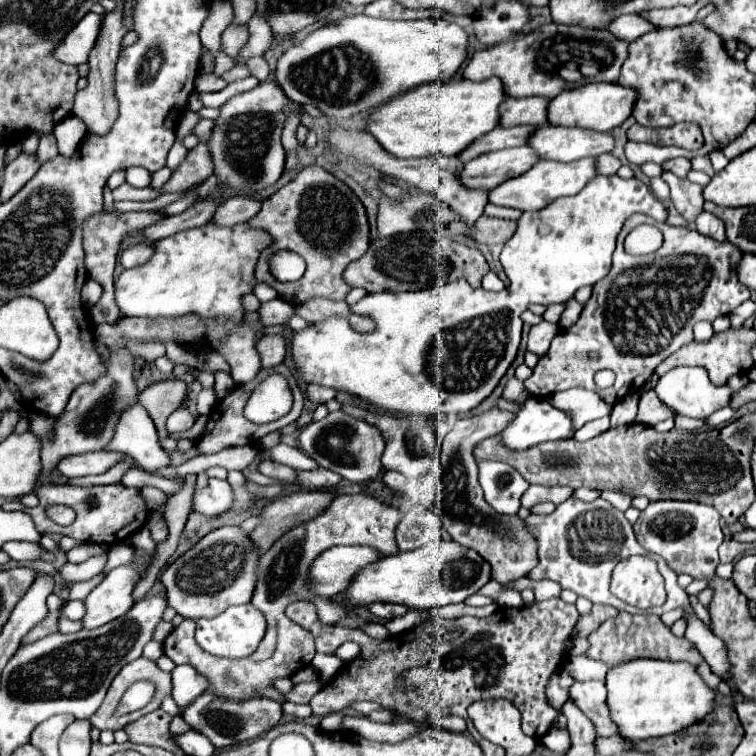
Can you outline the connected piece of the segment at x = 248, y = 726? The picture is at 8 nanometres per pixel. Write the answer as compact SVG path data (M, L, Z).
M200 695L192 705L186 707L184 711L184 721L194 727L194 731L206 735L214 747L230 747L230 745L238 745L250 739L256 739L260 735L264 735L266 731L270 731L282 717L282 707L278 701L274 699L266 699L266 697L254 697L254 699L246 699L246 701L230 701L230 699L222 699L222 697L214 697L214 695Z

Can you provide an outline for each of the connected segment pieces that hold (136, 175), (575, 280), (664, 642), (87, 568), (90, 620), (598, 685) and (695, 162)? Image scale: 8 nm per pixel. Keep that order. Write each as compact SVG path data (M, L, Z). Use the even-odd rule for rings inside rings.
M132 167L126 171L126 181L132 187L148 187L150 185L150 173L142 167Z
M618 175L596 177L574 197L554 199L540 211L524 211L518 219L516 233L504 245L499 257L510 281L510 289L490 293L484 289L472 289L464 279L460 279L450 285L436 285L416 293L370 293L354 303L350 313L370 315L376 323L374 333L356 333L348 319L338 315L292 333L290 345L296 377L304 383L316 383L350 393L390 413L424 417L440 413L470 413L496 389L508 367L514 363L522 335L522 311L530 303L566 303L580 287L594 285L606 277L612 267L616 237L632 213L646 213L662 223L668 217L664 205L642 181L634 177L620 179Z
M622 611L618 613L618 617L606 619L598 629L594 629L588 635L588 641L590 641L590 647L584 655L596 661L602 661L608 667L614 667L616 663L626 663L628 659L672 659L672 661L686 661L692 665L702 661L698 651L694 647L690 649L688 639L674 637L670 633L670 627L666 627L658 615L650 615L650 613L630 615Z
M106 545L106 553L94 555L94 557L90 557L88 561L84 561L84 563L80 563L80 565L66 563L66 565L60 569L62 577L64 577L66 581L70 581L70 583L76 583L76 581L86 581L86 579L98 575L98 573L104 569L106 561L108 561L108 551L110 551L110 545Z
M134 567L112 569L106 579L84 599L86 615L80 621L82 629L96 629L106 625L132 607L132 589L140 579Z
M574 681L568 693L572 693L570 699L584 711L584 715L592 719L596 727L596 737L616 735L616 725L608 717L606 687L602 681ZM574 693L580 693L580 697Z
M708 155L692 159L692 169L696 169L696 171L704 171L708 177L714 175L714 169L712 169L712 163L710 163L710 157L708 157Z

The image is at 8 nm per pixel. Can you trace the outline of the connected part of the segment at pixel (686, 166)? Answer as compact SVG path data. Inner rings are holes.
M678 157L678 159L670 159L670 161L662 163L662 167L664 167L666 171L672 171L676 177L684 179L684 177L686 177L686 173L690 171L690 161L688 161L688 159L684 159L684 157Z

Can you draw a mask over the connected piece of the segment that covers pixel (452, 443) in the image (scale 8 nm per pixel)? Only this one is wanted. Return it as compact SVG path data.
M494 407L484 415L462 417L456 421L454 429L444 437L440 445L442 479L436 501L432 503L432 509L440 515L450 537L462 547L474 549L480 557L484 557L484 561L488 561L492 567L492 579L498 583L520 579L522 575L528 575L528 571L538 563L536 539L532 539L532 535L524 529L524 521L520 517L498 515L484 501L482 487L478 483L478 465L472 457L472 445L486 437L498 435L512 421L512 417L514 413Z

